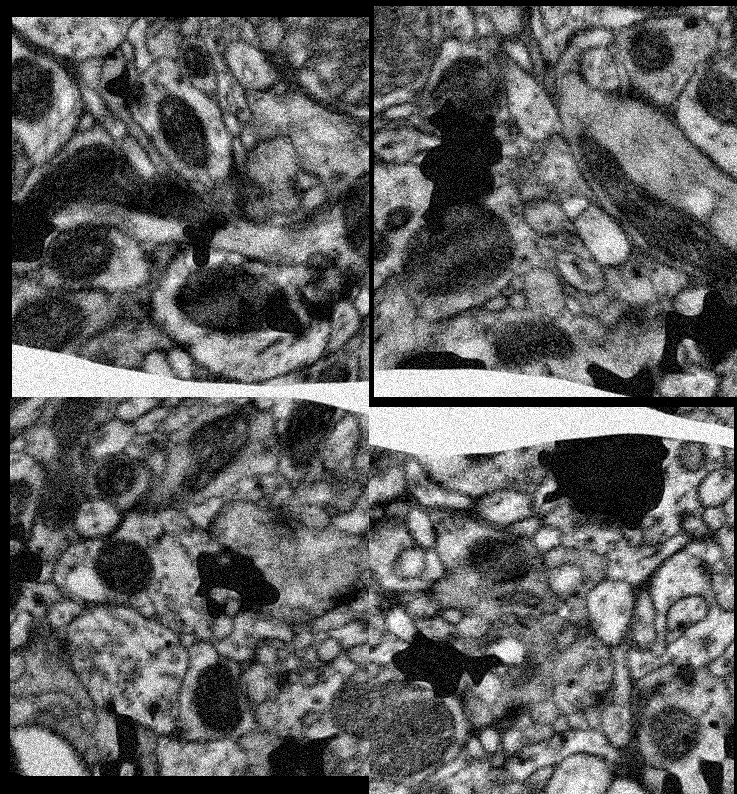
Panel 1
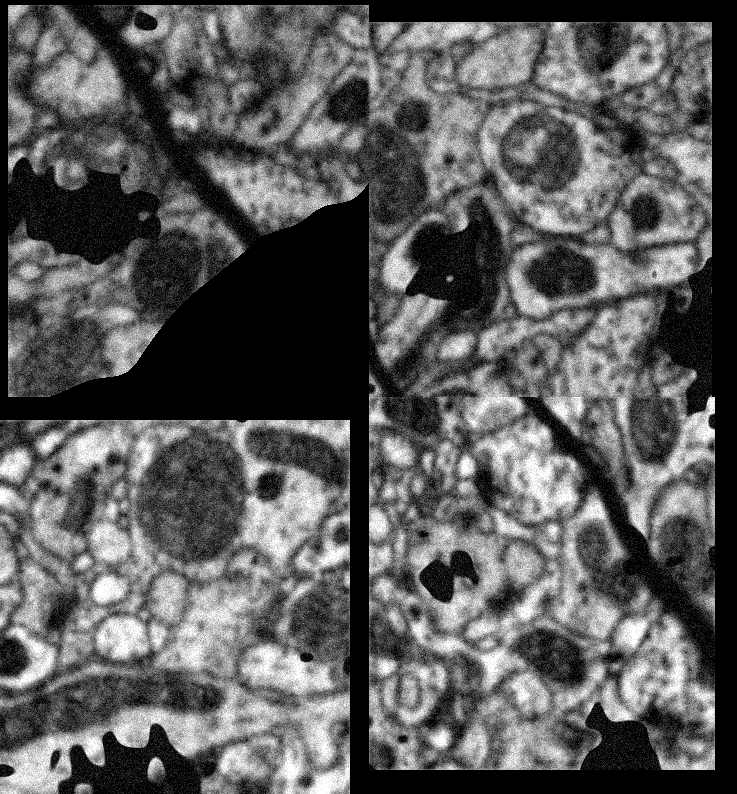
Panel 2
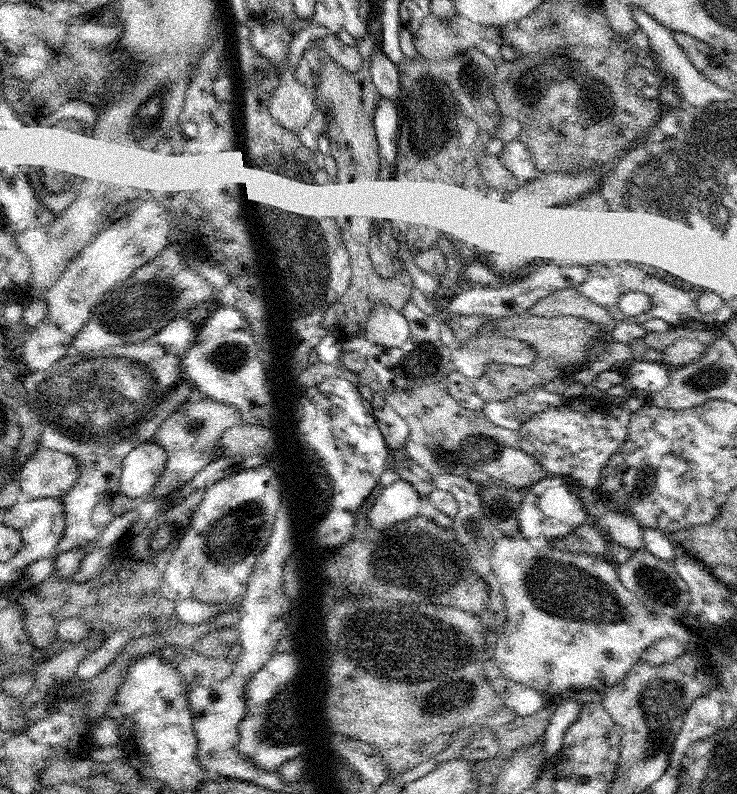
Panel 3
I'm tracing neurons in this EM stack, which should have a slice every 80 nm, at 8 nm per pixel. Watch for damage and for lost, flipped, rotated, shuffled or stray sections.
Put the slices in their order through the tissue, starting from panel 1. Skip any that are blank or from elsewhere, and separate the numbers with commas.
1, 2, 3

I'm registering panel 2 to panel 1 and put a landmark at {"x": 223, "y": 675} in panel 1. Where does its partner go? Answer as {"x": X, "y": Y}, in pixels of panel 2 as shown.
{"x": 429, "y": 432}

